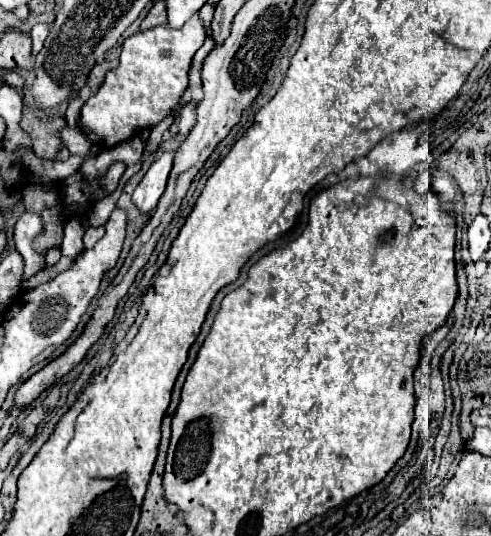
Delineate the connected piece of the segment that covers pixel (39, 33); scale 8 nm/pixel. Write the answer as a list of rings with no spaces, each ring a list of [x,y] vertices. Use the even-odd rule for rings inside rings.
[[[35,25],[31,29],[29,35],[31,35],[31,41],[33,41],[33,55],[37,55],[41,51],[41,47],[47,39],[47,31],[49,31],[49,25]]]

